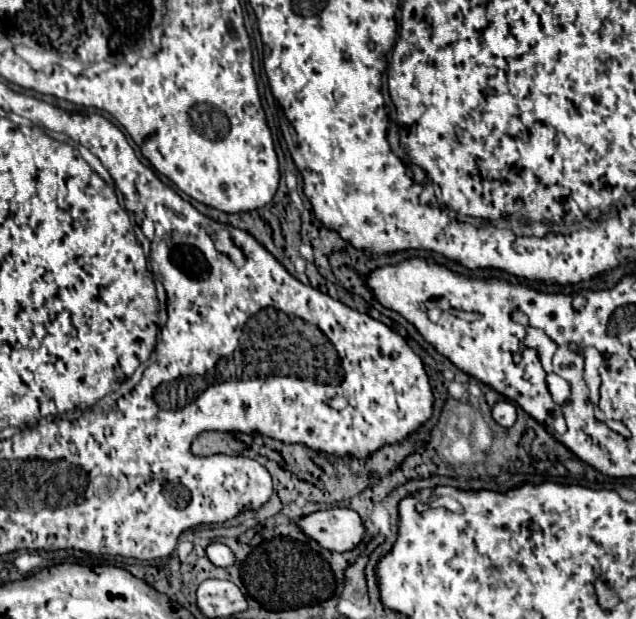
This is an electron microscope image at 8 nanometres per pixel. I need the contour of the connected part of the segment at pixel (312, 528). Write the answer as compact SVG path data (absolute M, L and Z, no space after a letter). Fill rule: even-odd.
M337 506L299 516L295 524L307 538L313 538L321 548L335 552L353 550L361 542L365 532L357 512Z

